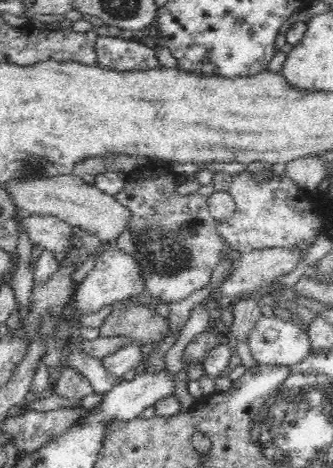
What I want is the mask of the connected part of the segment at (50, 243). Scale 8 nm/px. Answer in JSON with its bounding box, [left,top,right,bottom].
[20,215,72,252]

